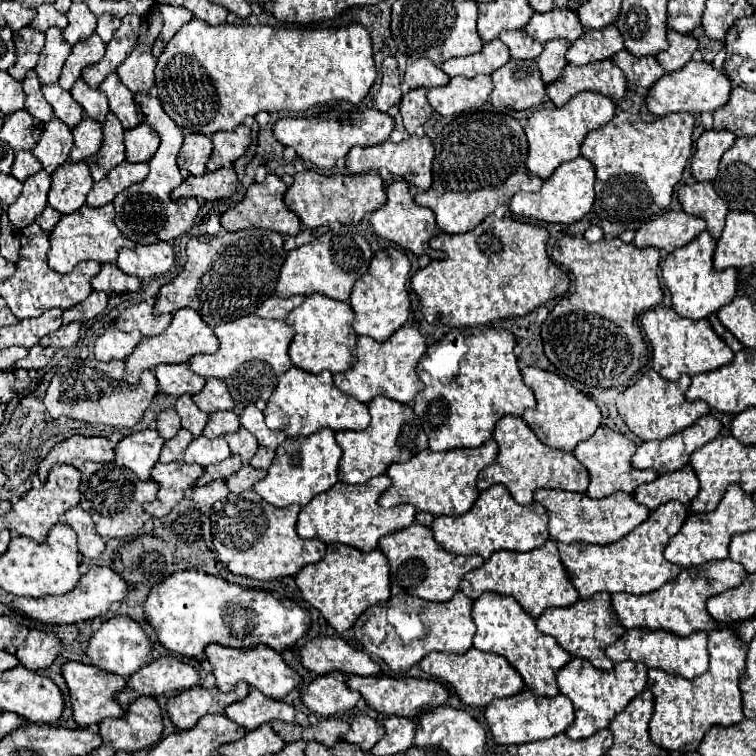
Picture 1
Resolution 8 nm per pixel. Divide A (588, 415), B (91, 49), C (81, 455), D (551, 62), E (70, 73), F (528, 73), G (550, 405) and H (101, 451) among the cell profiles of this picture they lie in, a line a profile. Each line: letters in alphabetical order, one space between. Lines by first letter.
A G
B E
C H
D
F

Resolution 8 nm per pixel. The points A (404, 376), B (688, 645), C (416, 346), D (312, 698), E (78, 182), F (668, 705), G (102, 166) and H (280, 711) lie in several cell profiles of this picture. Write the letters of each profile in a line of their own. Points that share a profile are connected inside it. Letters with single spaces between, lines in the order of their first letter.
A C
B
D
E
F
G
H

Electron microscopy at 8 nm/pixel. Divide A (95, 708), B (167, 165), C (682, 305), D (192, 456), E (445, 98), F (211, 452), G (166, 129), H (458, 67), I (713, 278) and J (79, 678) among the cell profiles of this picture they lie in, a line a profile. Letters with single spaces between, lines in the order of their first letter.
A J
B G
C I
D F
E
H

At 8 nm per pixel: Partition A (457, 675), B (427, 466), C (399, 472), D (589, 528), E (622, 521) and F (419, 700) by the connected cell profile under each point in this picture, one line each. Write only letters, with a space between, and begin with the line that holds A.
A
B C
D E
F

